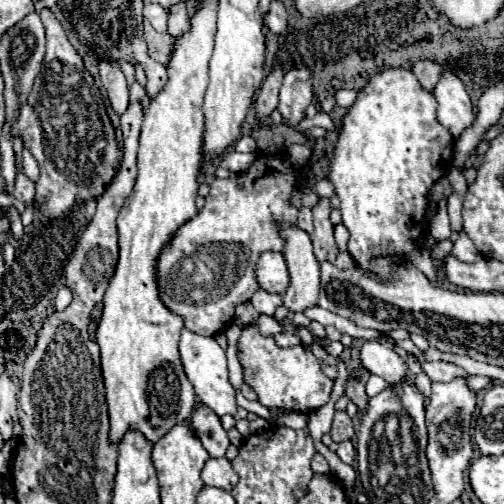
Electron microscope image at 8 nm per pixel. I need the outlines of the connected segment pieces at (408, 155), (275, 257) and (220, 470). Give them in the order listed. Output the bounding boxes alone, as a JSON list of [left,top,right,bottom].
[[328,68,452,280],[256,252,290,294],[202,458,238,490]]

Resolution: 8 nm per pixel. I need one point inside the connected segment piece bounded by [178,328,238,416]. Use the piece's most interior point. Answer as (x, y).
(204, 362)

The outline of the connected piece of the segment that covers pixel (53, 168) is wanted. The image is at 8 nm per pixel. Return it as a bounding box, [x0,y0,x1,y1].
[12,10,122,218]

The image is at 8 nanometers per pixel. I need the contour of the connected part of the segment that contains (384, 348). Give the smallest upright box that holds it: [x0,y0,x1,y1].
[360,340,408,384]

